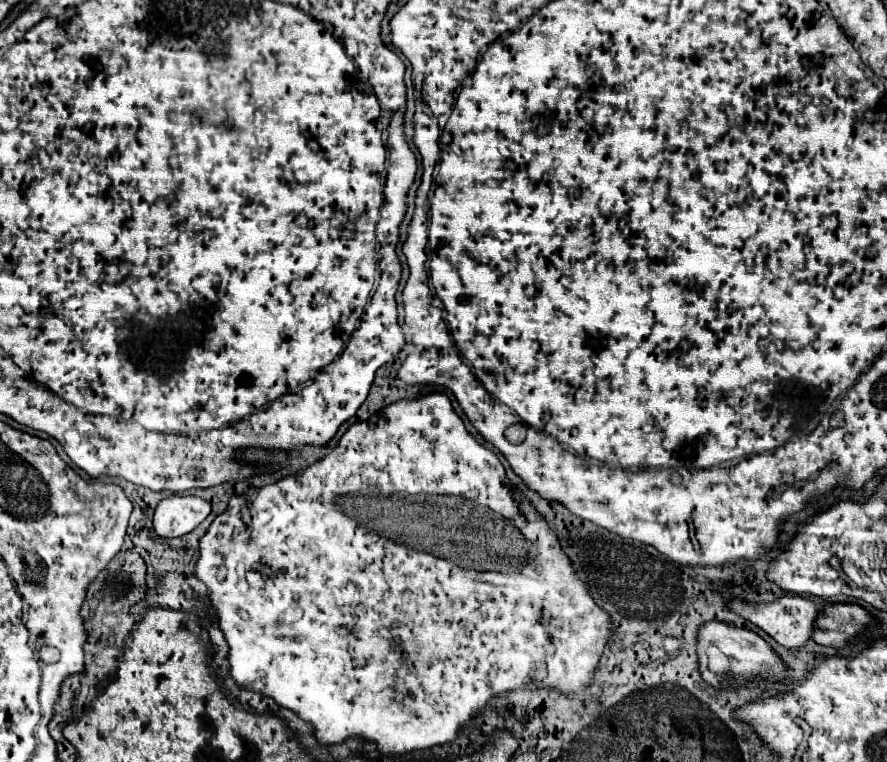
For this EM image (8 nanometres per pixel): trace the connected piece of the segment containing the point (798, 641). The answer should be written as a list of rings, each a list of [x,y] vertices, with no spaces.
[[[784,596],[780,600],[774,600],[774,602],[768,602],[768,604],[760,604],[760,606],[752,606],[752,604],[746,604],[742,600],[732,600],[730,608],[734,608],[736,614],[740,614],[746,620],[754,622],[756,626],[760,626],[778,644],[782,644],[786,648],[802,648],[808,642],[812,642],[816,620],[820,616],[820,608],[812,600],[802,598],[802,596]]]

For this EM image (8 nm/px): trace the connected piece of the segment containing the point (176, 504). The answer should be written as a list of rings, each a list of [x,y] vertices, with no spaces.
[[[174,494],[162,500],[153,515],[153,528],[162,538],[192,532],[210,514],[210,504],[198,496]]]

